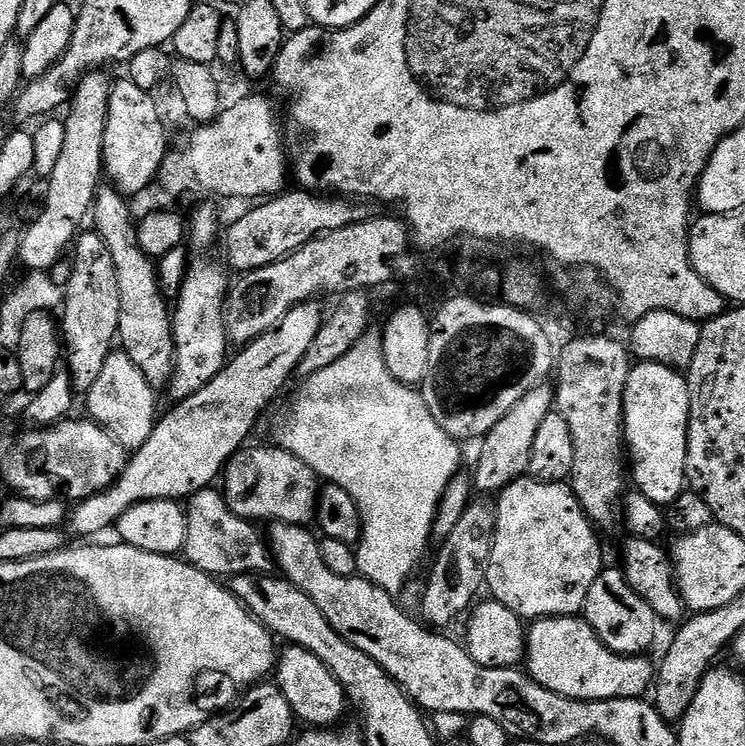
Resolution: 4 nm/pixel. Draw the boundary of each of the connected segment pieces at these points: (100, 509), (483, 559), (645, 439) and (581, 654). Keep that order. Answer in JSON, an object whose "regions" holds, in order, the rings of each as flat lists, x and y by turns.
{"regions":[[[309,302,309,303,306,303,306,304,299,304,298,306,294,306,294,310,290,310,290,314,286,314,286,318,282,318,282,322,278,325,276,325,275,328,272,328,269,332,264,332,258,339,256,340,252,340,251,343,245,345,239,352,241,352,237,357,236,355,228,362,228,364,225,365,225,368,220,371,218,373,218,375,216,375,214,377,214,379,211,380,211,382,209,382,206,386,204,386,202,388,202,390,200,390,198,392,198,394,196,395,192,395,190,398,188,399,184,399,184,400,181,400,181,401,177,401,172,407,174,407,165,417,164,415,157,421,156,425,155,425,155,428,152,432,152,434,150,435,149,437,149,440,147,440,147,442,145,442,144,445,142,445,140,448,138,449,135,449,133,451,133,454,129,457,128,459,128,464,127,466,124,468,124,471,120,473,119,477,115,480,112,481,111,484,108,485,107,488,104,489,103,492,95,492,93,496,91,496,90,498,86,498,85,500,81,500,79,501,79,503,77,503,75,505,75,507,73,508,76,508,73,510,72,512,72,509,71,509,71,512,70,512,70,515,67,517,67,520,66,520,66,524,67,524,67,527,72,527,72,532,74,535,76,536,84,536,84,537,80,537,80,538,96,538,96,537,99,537,99,536,96,536,99,534,99,532,104,532,107,530,108,528,108,531,109,529,111,529,114,525,116,525,116,523,118,522,118,518,122,518,122,514,126,514,126,510,130,510,131,506,134,506,136,505,138,502,140,501,146,501,146,500,175,500,175,501,179,501,179,500,186,500,186,499,189,499,194,493,198,493,198,492,201,492,202,489,204,488,209,488,211,487,218,479,219,479,219,476,223,473,223,470,224,468,227,467,227,463,233,458,233,456,236,455,237,452,239,452,239,450,247,443,246,438,249,436,250,434,250,430,255,426,260,414,269,406,270,402,272,399,274,399,280,392,280,390,285,386,286,384,286,380,293,374,293,376,295,375,295,372,297,371,297,368,299,367,299,364,302,360,302,358,305,357,305,354,306,354,306,350,308,350,310,348,310,345,312,342,314,342,314,338,318,338,318,330,322,327,322,325,324,325,324,317,326,315,326,312,325,312,325,309,320,309,319,308,319,303,316,303,316,302]],[[488,498,473,499,458,521,458,526,454,526,454,530,450,530,448,537,439,545,436,561,428,572,428,585,420,600,420,612,424,615,422,620,425,625,436,630,447,629,444,628,447,624,454,623,460,615,463,617,473,607,474,601,481,595,480,588,482,592,486,584,488,559,495,533,495,503]],[[647,362,633,363,624,395,624,443,630,457,630,480,635,491,646,494,650,502,667,506,686,491,684,467,688,449,688,415,690,394,687,379,677,369]],[[579,615,545,616,526,632,526,671,534,682,571,700,640,698,654,684,654,664,647,655,623,656,612,652]]]}

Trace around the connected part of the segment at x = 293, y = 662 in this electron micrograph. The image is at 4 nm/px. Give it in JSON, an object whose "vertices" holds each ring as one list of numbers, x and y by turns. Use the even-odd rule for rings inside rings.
{"vertices":[[291,646,285,647,279,653,274,669,274,683,282,690,286,702,290,702,292,715,301,725,309,729,331,729,344,716,346,709,346,697,344,687,326,670,326,662,322,658,310,654,310,650,302,650],[276,676,276,677,275,677]]}

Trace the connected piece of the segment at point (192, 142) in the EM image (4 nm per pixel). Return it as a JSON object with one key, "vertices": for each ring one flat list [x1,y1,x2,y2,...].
{"vertices":[[248,96,245,100,240,100,237,104,232,104,223,109,220,115,212,121,211,124,201,124,193,127,193,132,189,134,188,141,181,146,180,149,169,151,168,155,165,156,162,166,160,167,160,174,158,177,158,188,165,192,168,196,173,196,174,199,180,200,183,196,204,196,200,198,208,198,212,196,229,196,232,200,252,200,248,202,256,202,261,198,271,198,273,196,280,195,281,192,285,191,286,185,284,184,287,180,290,180,290,156,284,153,284,140,280,137,280,124,276,121,276,108,267,100,264,96]]}

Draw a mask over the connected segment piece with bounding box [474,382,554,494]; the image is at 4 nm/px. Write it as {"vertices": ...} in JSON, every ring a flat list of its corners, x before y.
{"vertices":[[551,383,540,384,522,402,516,403,514,410,494,426,488,435,479,441,480,453,476,456,476,476,474,475,474,488,480,494,499,494,506,486,515,480,521,479,530,466,530,450,534,448,534,434,538,434,538,426,542,426,542,418,553,411,554,388]]}

